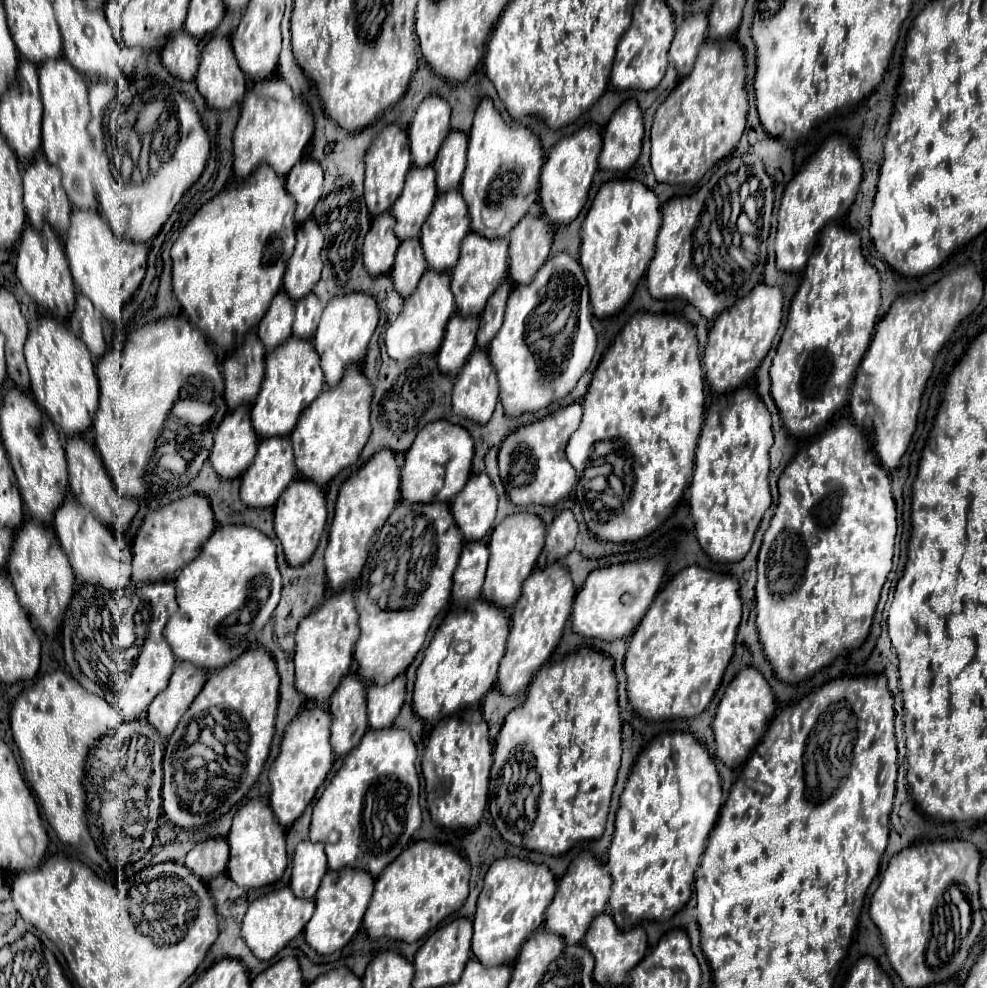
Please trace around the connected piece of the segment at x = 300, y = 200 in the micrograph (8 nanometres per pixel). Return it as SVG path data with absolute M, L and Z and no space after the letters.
M315 159L299 161L285 179L287 191L295 199L295 219L303 223L311 217L321 193L323 193L323 169Z

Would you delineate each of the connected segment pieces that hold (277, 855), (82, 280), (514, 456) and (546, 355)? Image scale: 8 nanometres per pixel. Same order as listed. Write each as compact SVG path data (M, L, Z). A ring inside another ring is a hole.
M251 799L235 813L227 841L231 849L227 873L237 885L245 889L257 889L257 887L275 883L283 875L287 867L285 829L277 823L269 805L265 805L263 801Z
M83 209L71 213L71 227L67 229L63 245L77 289L91 299L103 317L119 321L123 305L135 295L143 281L149 249L143 243L121 243L109 223L97 211Z
M573 401L567 407L523 425L509 433L499 447L499 475L509 499L515 505L555 505L575 487L575 469L565 457L565 447L573 431L581 423L581 403Z
M557 253L529 285L517 285L511 291L503 327L489 345L507 415L539 411L571 393L595 353L597 335L591 317L585 273L569 253Z

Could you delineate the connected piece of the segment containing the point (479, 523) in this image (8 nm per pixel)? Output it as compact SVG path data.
M487 473L471 475L467 485L451 503L451 513L465 541L483 539L493 527L497 511L497 493Z

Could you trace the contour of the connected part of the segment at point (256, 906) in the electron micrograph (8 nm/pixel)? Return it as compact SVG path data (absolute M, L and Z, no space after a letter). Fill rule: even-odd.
M289 887L267 891L249 903L247 913L243 917L241 937L247 941L247 947L255 953L255 957L267 961L303 931L303 927L313 915L313 909L315 909L315 903L311 899L297 897Z

